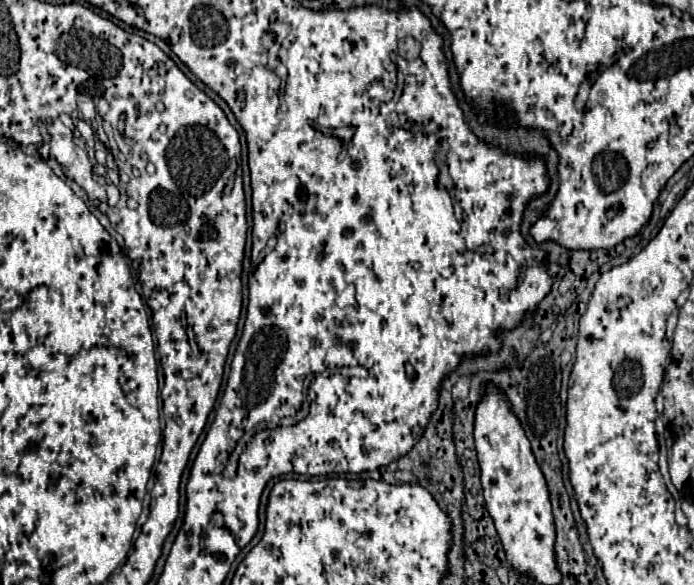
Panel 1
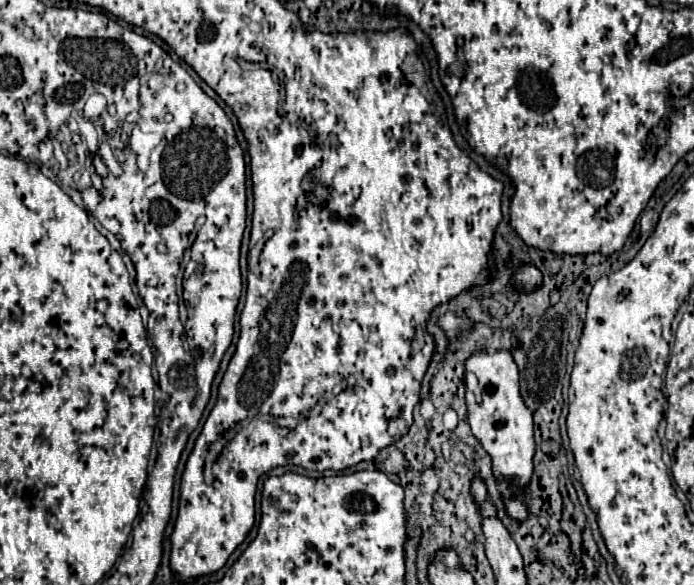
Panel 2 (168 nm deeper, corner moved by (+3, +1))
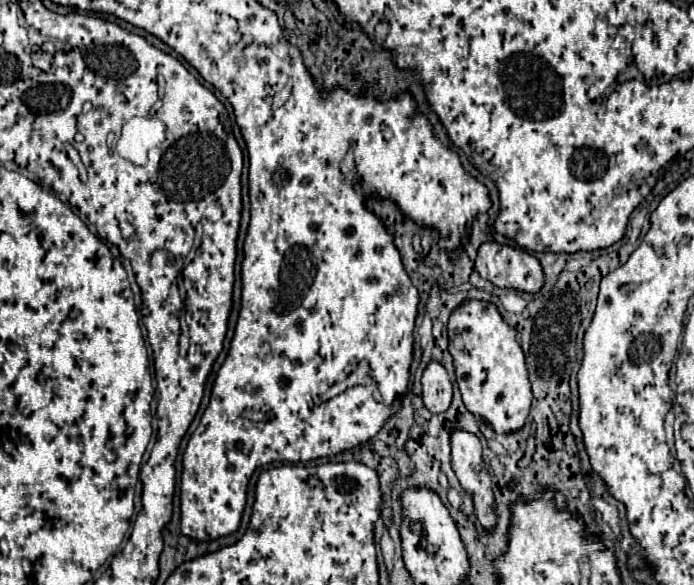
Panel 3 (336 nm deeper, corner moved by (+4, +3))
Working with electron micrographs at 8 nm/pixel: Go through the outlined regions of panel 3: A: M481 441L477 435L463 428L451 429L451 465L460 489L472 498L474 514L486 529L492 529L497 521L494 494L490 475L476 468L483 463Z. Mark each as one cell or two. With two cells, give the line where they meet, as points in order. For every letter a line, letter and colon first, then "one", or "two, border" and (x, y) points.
A: one

